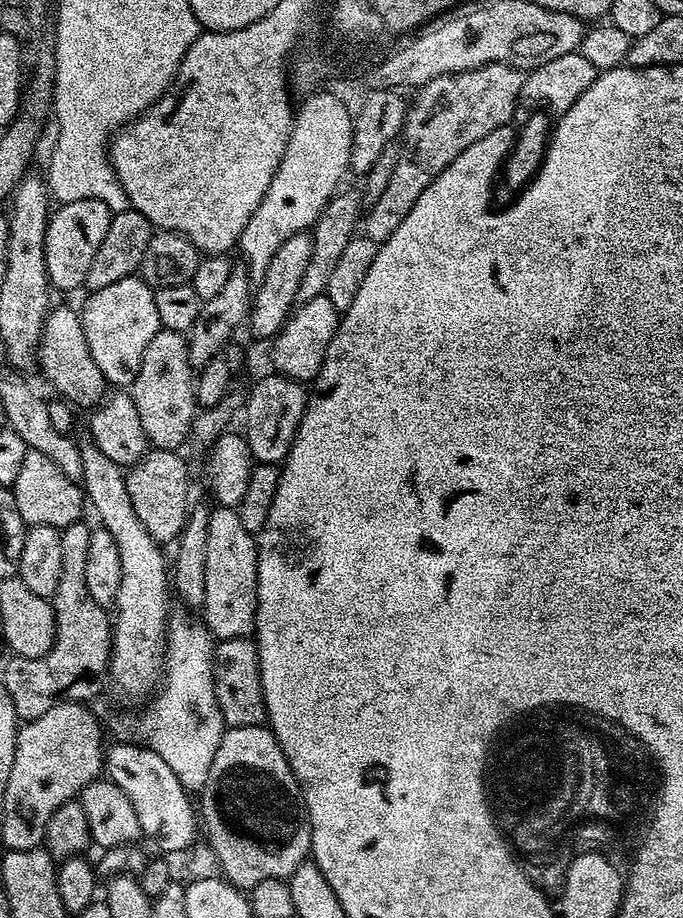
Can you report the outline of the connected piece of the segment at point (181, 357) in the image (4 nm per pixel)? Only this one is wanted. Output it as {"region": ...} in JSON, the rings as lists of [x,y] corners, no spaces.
{"region":[[[161,330],[150,338],[142,366],[130,385],[130,395],[142,418],[142,430],[152,448],[179,449],[180,443],[189,439],[192,421],[196,419],[196,381],[188,357],[187,339],[179,332]]]}

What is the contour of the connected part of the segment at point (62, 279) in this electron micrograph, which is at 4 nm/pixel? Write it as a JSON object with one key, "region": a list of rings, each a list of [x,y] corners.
{"region":[[[79,200],[69,204],[60,204],[49,215],[48,229],[44,239],[44,261],[48,271],[48,282],[53,289],[61,288],[64,292],[72,292],[83,285],[86,270],[90,270],[90,262],[94,262],[94,254],[98,254],[98,246],[102,246],[102,238],[106,238],[106,230],[110,230],[110,222],[114,213],[106,206],[106,202],[97,200]]]}

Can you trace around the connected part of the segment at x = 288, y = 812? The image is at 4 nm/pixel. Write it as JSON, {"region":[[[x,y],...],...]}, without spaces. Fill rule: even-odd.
{"region":[[[264,724],[225,731],[222,742],[218,742],[218,750],[214,750],[210,774],[198,796],[198,816],[202,821],[202,832],[208,835],[206,844],[216,858],[219,871],[237,889],[251,890],[267,879],[287,881],[298,865],[309,859],[312,827],[300,796],[300,784],[295,772],[290,770],[275,734]]]}

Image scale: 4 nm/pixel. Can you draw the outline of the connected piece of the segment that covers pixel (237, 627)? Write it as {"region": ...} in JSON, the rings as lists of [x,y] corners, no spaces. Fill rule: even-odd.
{"region":[[[213,507],[209,513],[210,534],[206,538],[206,594],[202,623],[217,641],[251,637],[256,631],[258,602],[258,540],[242,526],[235,508]]]}

